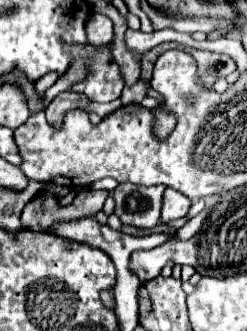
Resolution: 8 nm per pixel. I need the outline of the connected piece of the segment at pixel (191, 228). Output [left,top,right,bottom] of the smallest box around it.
[177,210,211,240]

